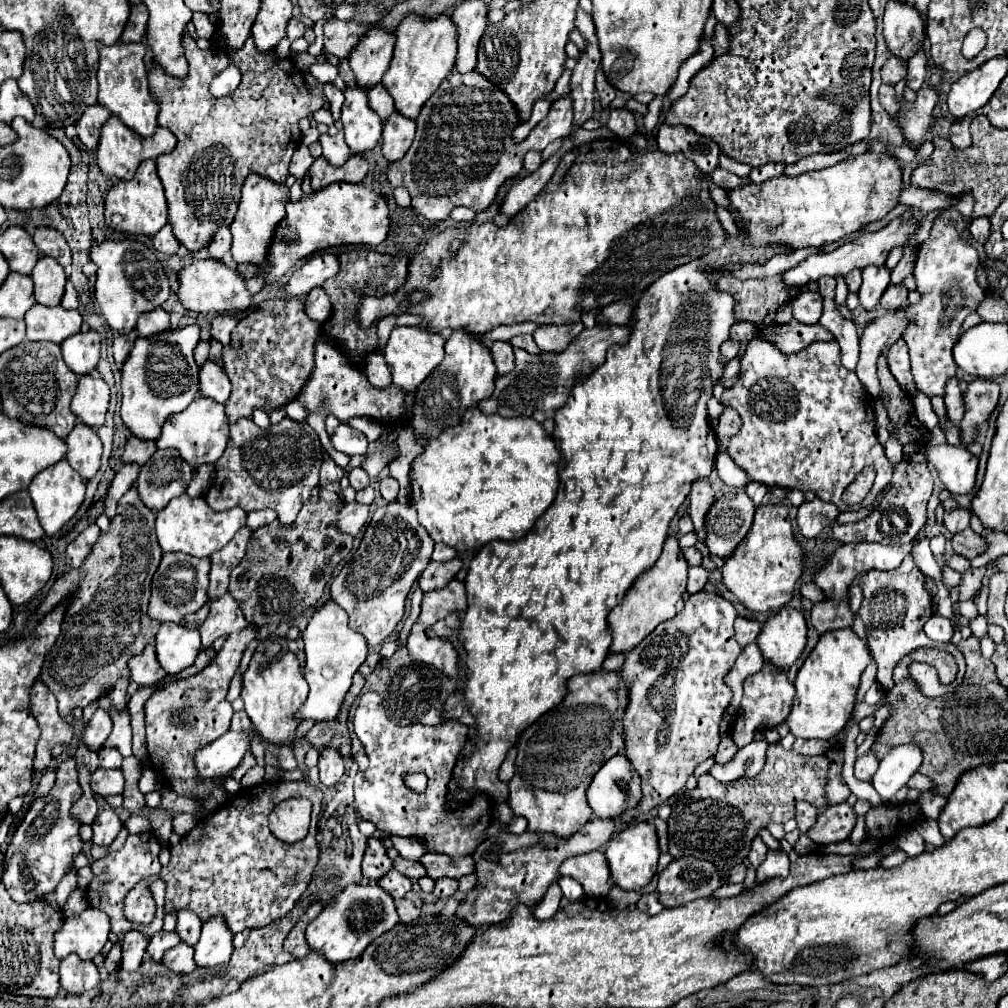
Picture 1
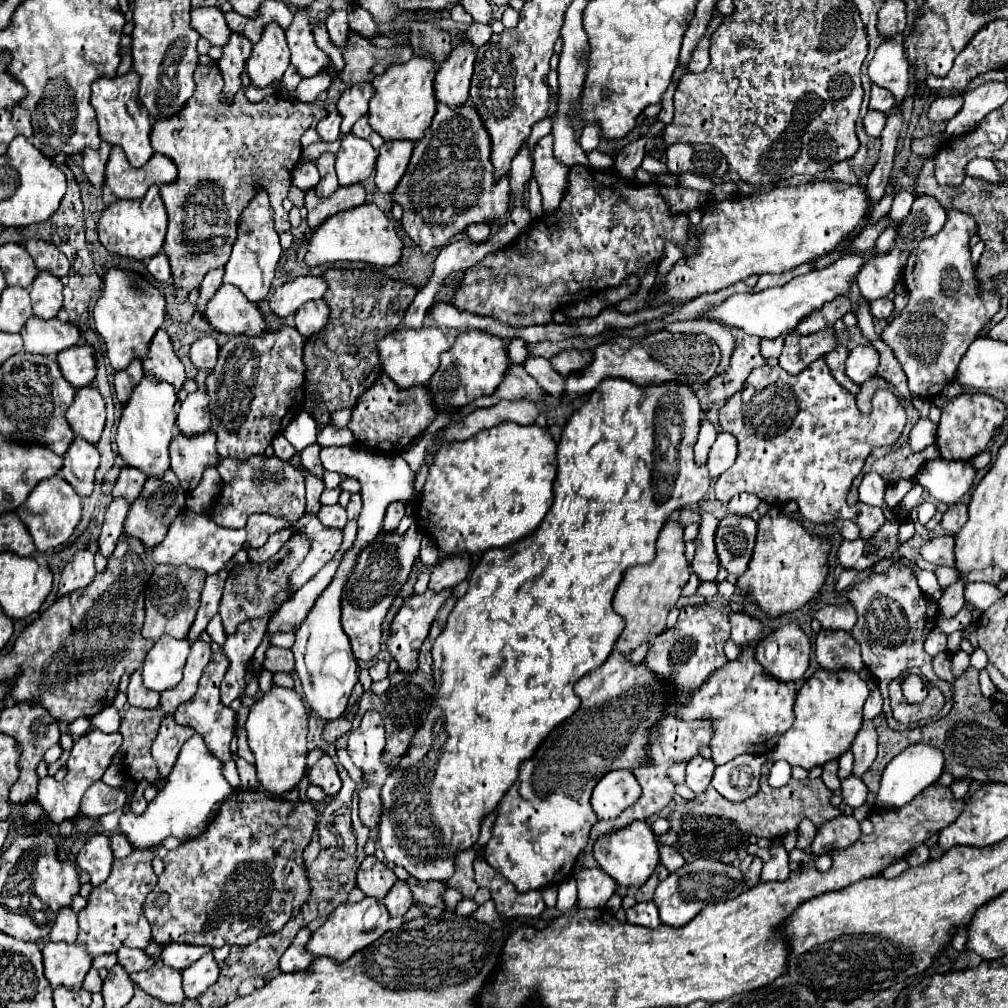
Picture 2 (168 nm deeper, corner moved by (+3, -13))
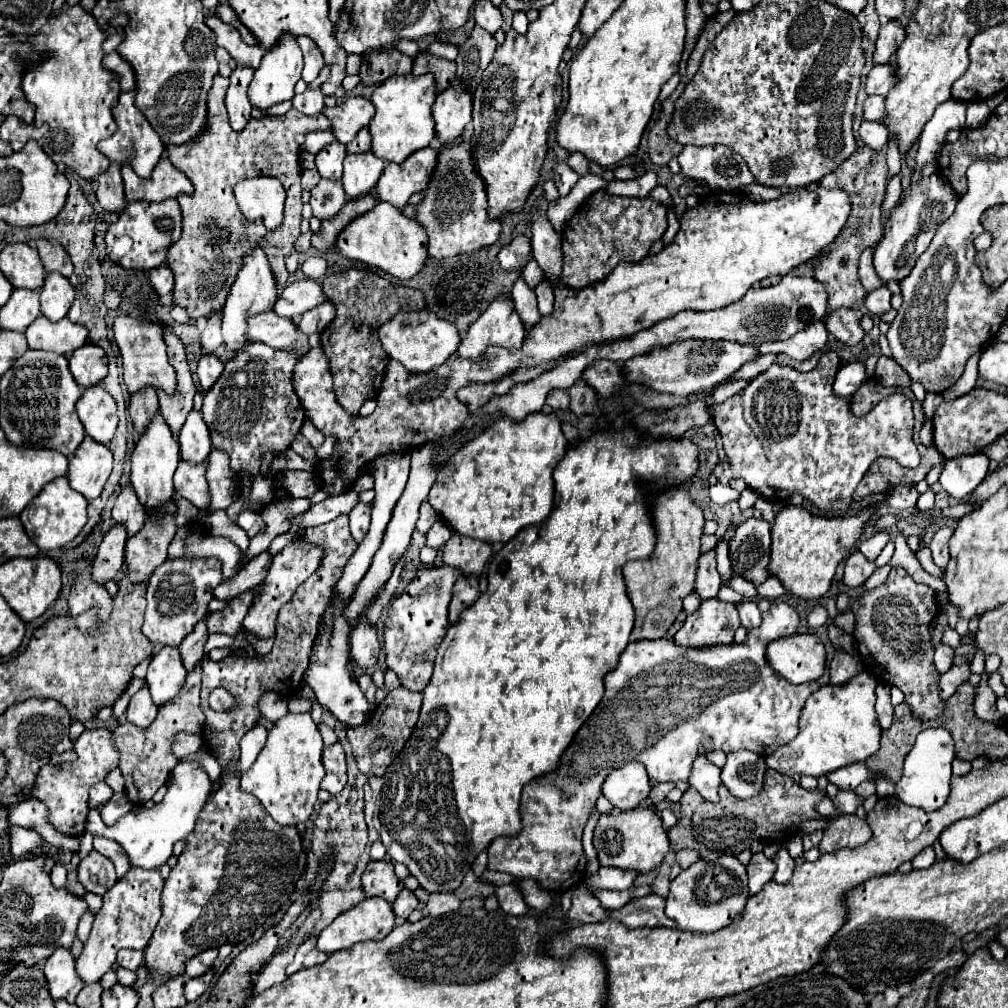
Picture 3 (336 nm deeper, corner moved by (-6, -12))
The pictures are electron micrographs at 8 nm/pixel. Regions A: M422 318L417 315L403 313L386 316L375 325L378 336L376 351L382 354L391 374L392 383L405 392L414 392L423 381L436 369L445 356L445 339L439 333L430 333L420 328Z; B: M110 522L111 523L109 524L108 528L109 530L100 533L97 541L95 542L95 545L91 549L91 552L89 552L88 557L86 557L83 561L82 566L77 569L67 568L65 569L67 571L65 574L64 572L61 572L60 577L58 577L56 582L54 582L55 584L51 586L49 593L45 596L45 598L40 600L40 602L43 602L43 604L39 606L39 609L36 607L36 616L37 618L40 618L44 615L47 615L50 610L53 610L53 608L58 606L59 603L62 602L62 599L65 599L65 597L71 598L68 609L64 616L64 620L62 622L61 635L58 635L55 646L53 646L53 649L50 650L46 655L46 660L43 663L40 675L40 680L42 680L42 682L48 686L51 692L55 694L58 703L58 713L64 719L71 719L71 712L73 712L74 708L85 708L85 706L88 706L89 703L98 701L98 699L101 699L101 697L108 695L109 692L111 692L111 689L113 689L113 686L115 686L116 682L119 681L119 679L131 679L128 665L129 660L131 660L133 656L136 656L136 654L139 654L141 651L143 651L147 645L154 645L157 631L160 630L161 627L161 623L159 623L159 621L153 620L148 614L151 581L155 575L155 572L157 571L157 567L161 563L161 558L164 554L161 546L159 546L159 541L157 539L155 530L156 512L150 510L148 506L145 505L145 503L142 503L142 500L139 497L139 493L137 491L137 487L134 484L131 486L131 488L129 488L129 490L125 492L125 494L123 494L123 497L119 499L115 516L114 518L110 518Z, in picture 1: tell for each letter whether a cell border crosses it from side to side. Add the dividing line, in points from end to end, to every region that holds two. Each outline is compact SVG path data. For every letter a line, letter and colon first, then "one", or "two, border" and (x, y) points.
A: two, border (419, 326), (401, 325), (396, 327), (386, 341), (383, 354)
B: one

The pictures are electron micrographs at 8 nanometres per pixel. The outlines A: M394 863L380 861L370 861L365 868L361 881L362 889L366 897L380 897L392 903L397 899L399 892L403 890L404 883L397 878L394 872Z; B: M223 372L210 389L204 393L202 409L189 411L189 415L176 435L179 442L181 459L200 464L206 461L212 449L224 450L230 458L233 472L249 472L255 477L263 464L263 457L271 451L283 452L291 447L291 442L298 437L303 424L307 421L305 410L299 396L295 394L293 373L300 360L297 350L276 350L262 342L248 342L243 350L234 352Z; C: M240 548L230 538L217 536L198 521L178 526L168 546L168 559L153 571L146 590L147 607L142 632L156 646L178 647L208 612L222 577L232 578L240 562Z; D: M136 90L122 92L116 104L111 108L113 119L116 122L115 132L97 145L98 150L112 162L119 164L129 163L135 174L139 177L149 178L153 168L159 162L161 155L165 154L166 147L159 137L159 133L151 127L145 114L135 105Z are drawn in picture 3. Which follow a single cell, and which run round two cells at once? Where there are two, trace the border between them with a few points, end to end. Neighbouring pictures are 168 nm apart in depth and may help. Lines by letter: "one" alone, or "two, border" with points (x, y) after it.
A: one
B: two, border (202, 409), (202, 417), (208, 427), (213, 448)
C: two, border (168, 559), (186, 558), (191, 560), (197, 557), (214, 557), (219, 562), (222, 576)
D: one

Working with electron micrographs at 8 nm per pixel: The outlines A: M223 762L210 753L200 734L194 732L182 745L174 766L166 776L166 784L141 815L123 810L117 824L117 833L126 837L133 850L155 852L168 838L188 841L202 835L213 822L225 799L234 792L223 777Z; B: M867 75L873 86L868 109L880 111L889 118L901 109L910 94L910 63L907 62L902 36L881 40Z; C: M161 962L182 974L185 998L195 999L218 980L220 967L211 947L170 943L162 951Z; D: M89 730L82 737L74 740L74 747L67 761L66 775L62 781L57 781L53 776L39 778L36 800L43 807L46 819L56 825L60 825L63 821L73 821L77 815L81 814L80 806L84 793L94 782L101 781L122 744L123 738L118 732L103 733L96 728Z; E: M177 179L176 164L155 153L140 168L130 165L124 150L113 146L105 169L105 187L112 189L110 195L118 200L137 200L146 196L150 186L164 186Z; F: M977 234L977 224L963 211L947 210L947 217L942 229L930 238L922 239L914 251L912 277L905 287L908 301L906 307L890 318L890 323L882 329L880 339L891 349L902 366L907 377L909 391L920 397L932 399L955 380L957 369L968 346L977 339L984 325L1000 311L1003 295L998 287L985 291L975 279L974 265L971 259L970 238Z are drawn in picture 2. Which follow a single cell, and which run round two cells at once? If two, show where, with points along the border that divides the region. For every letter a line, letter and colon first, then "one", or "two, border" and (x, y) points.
A: one
B: two, border (873, 85), (877, 84), (885, 88), (893, 97), (893, 104), (884, 113)
C: two, border (211, 951), (205, 952), (181, 972)
D: one
E: one
F: one

